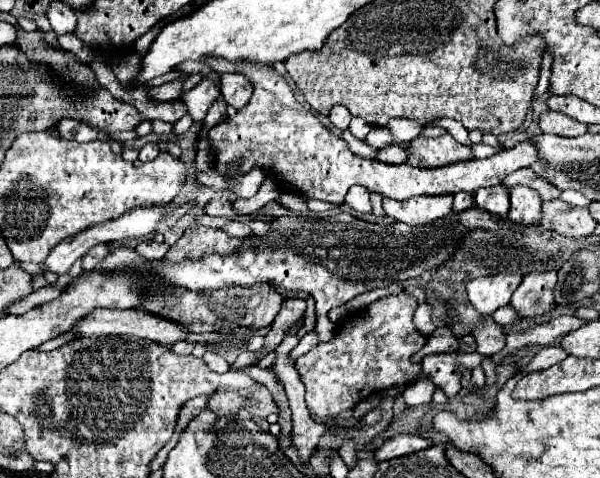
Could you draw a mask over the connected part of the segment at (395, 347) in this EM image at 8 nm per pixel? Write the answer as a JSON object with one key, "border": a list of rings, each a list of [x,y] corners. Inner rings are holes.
{"border":[[[401,291],[373,301],[359,317],[347,319],[329,343],[319,343],[309,353],[295,361],[295,367],[305,383],[305,401],[311,417],[325,421],[353,409],[361,399],[389,387],[411,385],[421,379],[421,365],[411,363],[413,351],[419,351],[427,339],[421,337],[413,323],[417,301]]]}

